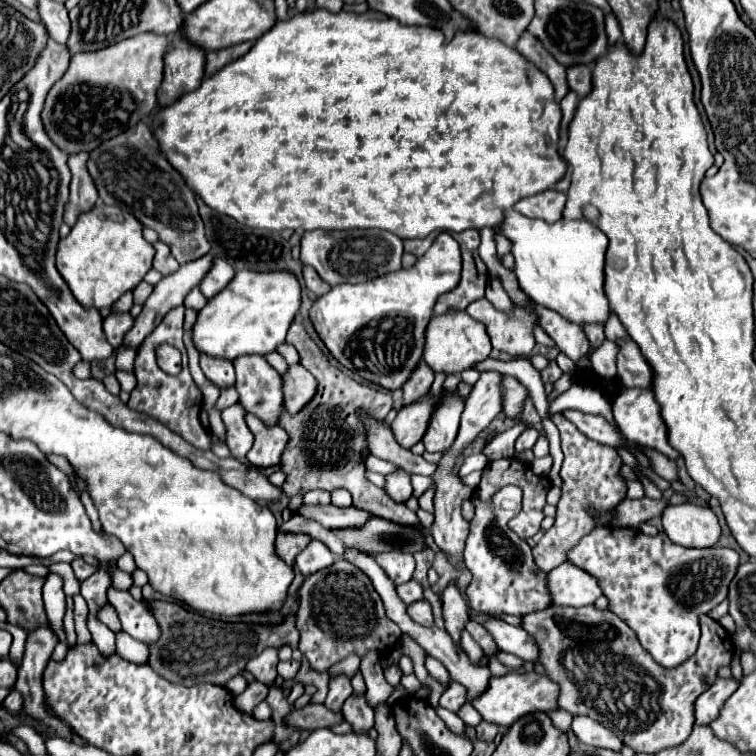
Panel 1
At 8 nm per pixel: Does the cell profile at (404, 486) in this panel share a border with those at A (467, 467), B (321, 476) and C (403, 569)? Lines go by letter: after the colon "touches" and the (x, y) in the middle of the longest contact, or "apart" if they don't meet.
A: apart
B: touches (391, 497)
C: apart

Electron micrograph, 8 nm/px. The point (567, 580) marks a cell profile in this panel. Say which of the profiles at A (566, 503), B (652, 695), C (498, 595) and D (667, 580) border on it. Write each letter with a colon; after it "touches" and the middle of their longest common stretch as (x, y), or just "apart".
A: touches (555, 567)
B: touches (571, 606)
C: touches (548, 590)
D: touches (586, 573)

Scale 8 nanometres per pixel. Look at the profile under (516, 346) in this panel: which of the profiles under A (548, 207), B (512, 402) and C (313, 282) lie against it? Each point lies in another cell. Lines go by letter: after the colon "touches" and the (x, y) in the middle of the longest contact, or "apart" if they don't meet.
A: apart
B: apart
C: apart

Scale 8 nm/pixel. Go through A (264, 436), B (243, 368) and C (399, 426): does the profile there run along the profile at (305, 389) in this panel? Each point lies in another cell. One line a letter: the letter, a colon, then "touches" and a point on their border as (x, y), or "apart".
A: apart
B: touches (282, 391)
C: apart

